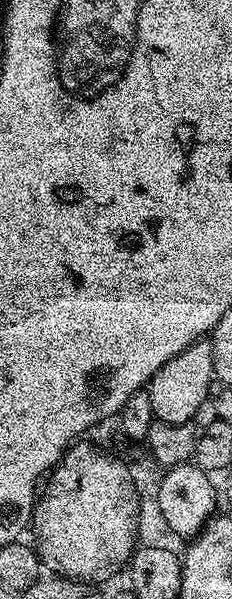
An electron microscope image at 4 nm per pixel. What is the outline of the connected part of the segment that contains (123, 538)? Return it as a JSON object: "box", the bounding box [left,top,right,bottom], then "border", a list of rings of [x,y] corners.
{"box":[30,439,140,583],"border":[[[81,439],[65,451],[47,478],[48,486],[46,481],[42,492],[36,498],[30,522],[31,532],[36,532],[34,548],[40,554],[43,568],[62,577],[71,577],[77,583],[111,582],[132,560],[133,552],[138,545],[140,513],[136,510],[136,500],[130,499],[128,477],[122,475],[125,462],[112,454],[115,452],[97,445],[91,445],[88,439]]]}

